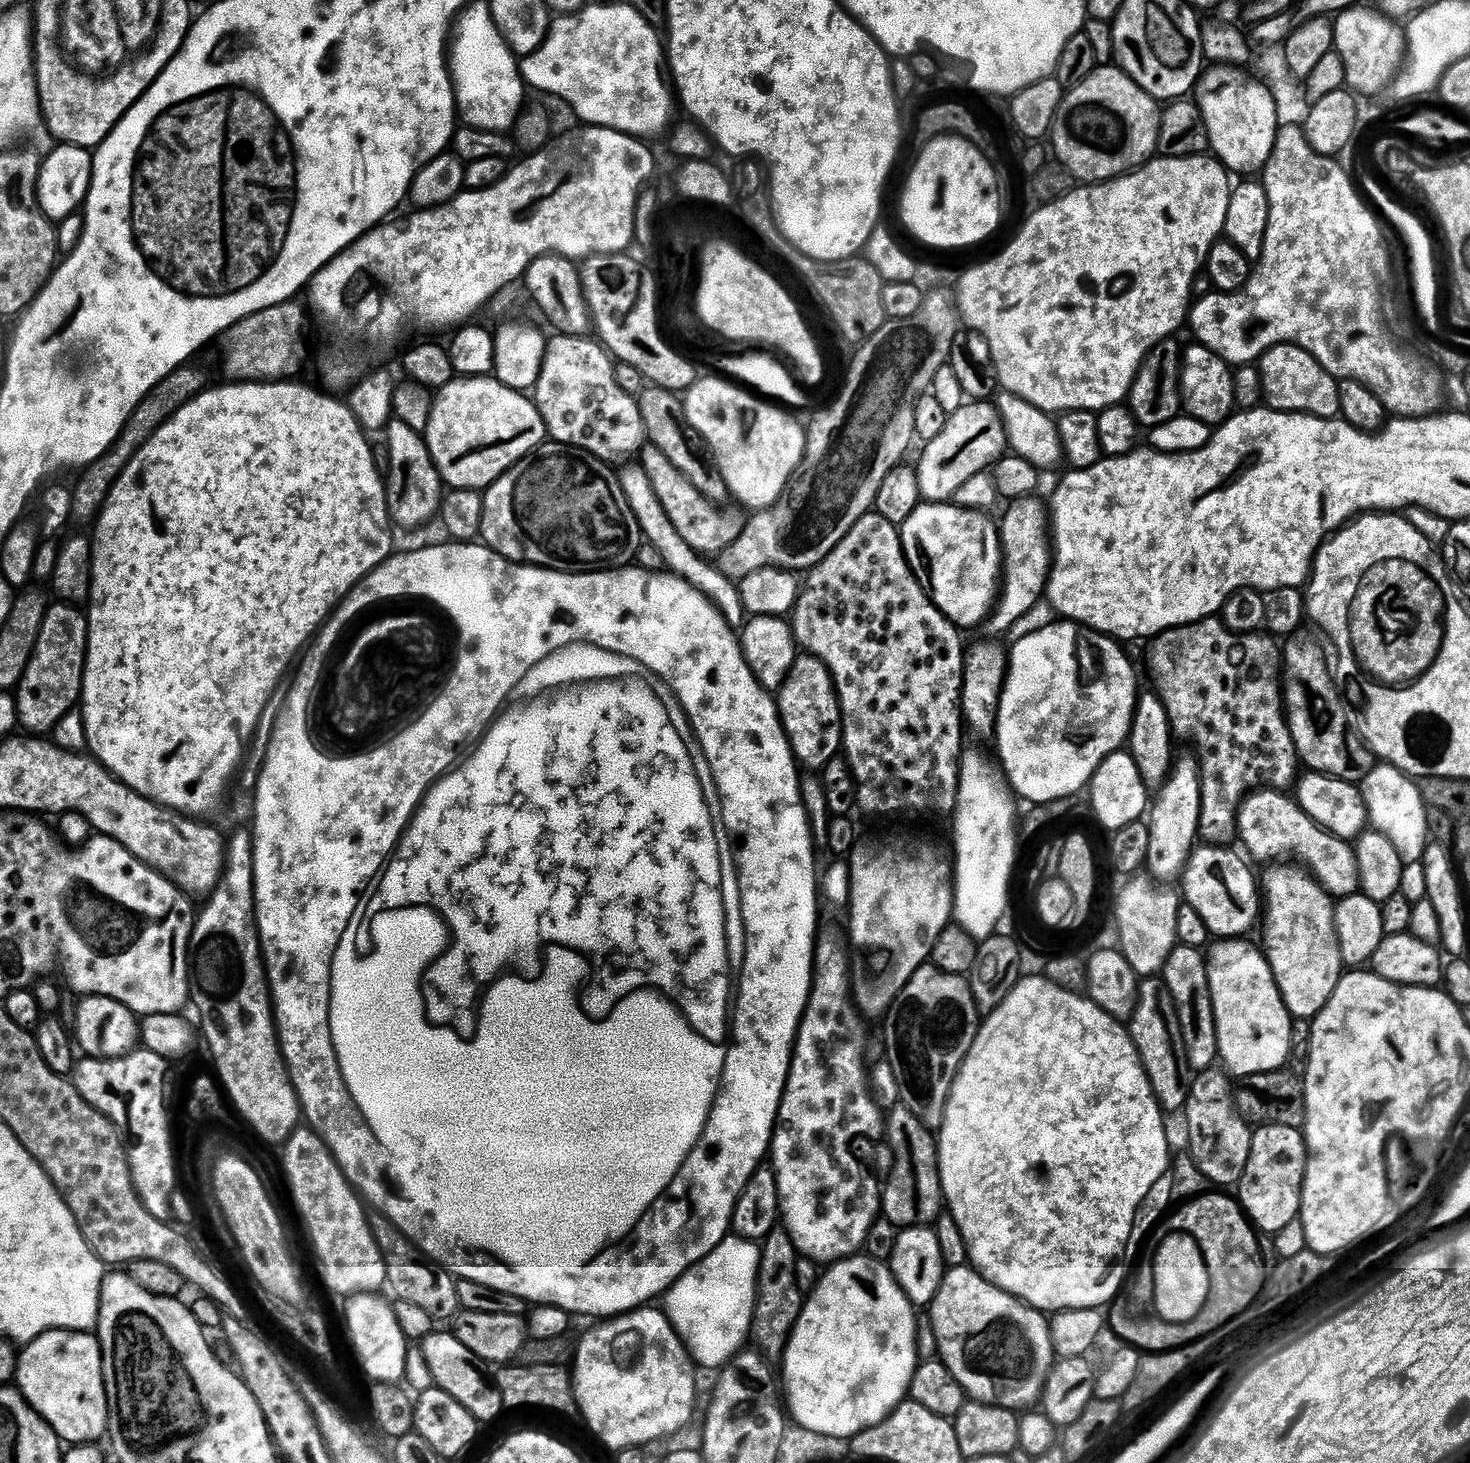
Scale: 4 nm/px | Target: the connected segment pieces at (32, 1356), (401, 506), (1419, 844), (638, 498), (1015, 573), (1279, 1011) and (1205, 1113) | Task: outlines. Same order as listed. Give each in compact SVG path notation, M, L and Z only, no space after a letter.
M57 1330L55 1332L44 1332L38 1338L27 1341L23 1345L22 1351L19 1353L20 1361L16 1367L15 1383L18 1385L18 1390L23 1394L25 1400L35 1412L38 1413L48 1425L56 1431L56 1435L60 1437L65 1445L75 1446L77 1444L96 1444L108 1432L108 1412L110 1416L110 1384L104 1381L106 1369L104 1367L104 1351L100 1348L100 1341L95 1335L88 1332L70 1332L67 1330Z
M393 419L386 429L386 443L390 450L390 472L386 477L388 514L393 525L397 529L420 528L431 520L435 521L446 485L440 479L440 471L430 454L427 439L421 433L410 430L406 422Z
M1380 762L1362 781L1362 791L1369 825L1388 839L1390 846L1394 846L1404 865L1421 863L1430 843L1428 837L1430 809L1420 792L1419 783L1392 764Z
M633 462L623 471L619 471L620 485L623 493L626 494L628 503L630 503L631 512L635 514L635 520L640 526L641 535L647 543L657 547L661 551L665 567L675 575L682 577L695 586L699 592L708 597L717 608L721 610L727 622L733 628L741 627L746 620L746 613L742 604L739 587L735 581L726 578L715 566L710 566L698 552L677 532L677 528L670 522L669 515L665 508L658 501L650 483L649 475L646 474L643 465Z
M1033 494L1024 496L1021 500L1013 500L1007 505L1008 513L1004 516L1004 521L999 521L1000 542L1002 545L1002 595L987 621L986 627L996 638L1003 637L1030 610L1034 605L1041 603L1048 587L1048 577L1052 574L1054 563L1054 541L1050 535L1050 508L1047 503L1039 500L1039 495Z
M1220 938L1207 949L1210 994L1214 1002L1214 1018L1218 1030L1219 1059L1233 1077L1243 1078L1254 1074L1278 1072L1285 1067L1288 1055L1293 1055L1293 1017L1288 1013L1286 1002L1278 990L1278 982L1268 965L1267 955L1248 938Z
M1216 1066L1199 1073L1192 1081L1182 1116L1188 1119L1188 1144L1192 1147L1188 1147L1190 1155L1206 1178L1216 1186L1239 1185L1250 1158L1253 1129L1236 1104L1233 1077Z

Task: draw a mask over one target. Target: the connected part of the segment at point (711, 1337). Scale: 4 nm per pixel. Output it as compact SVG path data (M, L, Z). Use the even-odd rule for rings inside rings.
M735 1234L729 1235L710 1255L702 1258L702 1262L698 1262L693 1268L686 1270L686 1274L679 1276L664 1293L662 1311L672 1323L672 1328L684 1344L684 1349L701 1369L704 1367L720 1370L731 1365L737 1359L736 1351L743 1346L744 1340L746 1344L749 1339L752 1316L756 1312L756 1283L761 1251L759 1243L742 1240Z

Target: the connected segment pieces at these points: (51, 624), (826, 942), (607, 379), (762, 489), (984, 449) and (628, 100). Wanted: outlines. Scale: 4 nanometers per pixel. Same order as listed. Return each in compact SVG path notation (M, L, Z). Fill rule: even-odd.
M53 603L46 614L46 622L42 622L42 630L38 634L38 642L30 658L30 666L26 666L24 676L14 689L18 724L21 729L28 731L25 733L55 733L62 720L80 704L87 653L87 615L71 603Z
M821 927L818 932L818 939L816 942L816 950L814 953L814 971L812 973L812 992L808 995L808 1004L804 1007L804 1016L800 1019L800 1033L796 1036L796 1046L792 1049L792 1069L788 1072L788 1081L786 1082L786 1086L784 1087L784 1097L782 1098L782 1102L780 1103L780 1113L776 1116L776 1131L772 1134L772 1143L770 1145L770 1167L772 1169L772 1173L776 1176L776 1181L778 1182L778 1202L780 1203L780 1224L782 1225L783 1231L787 1232L788 1237L792 1240L792 1245L795 1246L797 1253L801 1257L804 1256L808 1260L813 1260L816 1264L824 1264L823 1266L831 1266L839 1263L840 1260L846 1260L849 1256L857 1255L867 1245L868 1235L870 1234L870 1230L874 1226L874 1222L881 1215L882 1212L882 1184L881 1181L876 1181L874 1177L872 1177L872 1172L870 1169L864 1165L864 1143L867 1140L876 1140L885 1135L886 1132L886 1116L885 1113L880 1113L880 1108L876 1105L876 1100L872 1097L872 1092L868 1089L868 1072L864 1069L864 1024L860 1021L861 1013L858 1011L857 1001L854 999L854 988L852 992L852 964L848 961L848 948L850 949L849 941L846 939L845 933L844 936L839 932L836 928L824 928Z
M563 334L553 337L547 341L543 370L534 389L534 403L542 414L547 435L557 444L581 448L605 462L613 462L631 452L639 453L646 444L642 414L638 410L636 397L626 394L626 390L618 386L614 378L613 357L595 339Z
M719 375L716 376L708 376L705 380L704 377L697 379L695 386L683 393L686 418L690 422L690 426L694 426L694 430L698 430L701 438L708 443L708 449L716 459L716 469L722 474L729 493L733 497L736 495L746 507L752 508L748 510L768 508L784 493L786 486L792 481L793 474L796 473L802 462L806 435L805 425L799 424L794 417L787 416L787 414L792 414L785 411L783 407L772 402L765 402L759 395L753 394Z
M966 402L949 415L938 438L923 445L920 465L915 465L920 495L928 502L948 502L955 497L958 486L979 472L991 469L1009 447L1008 431L999 408L988 402Z
M631 3L591 4L579 12L557 15L551 21L544 44L521 59L520 72L525 85L565 100L584 119L585 125L618 130L637 138L667 133L672 120L674 88L666 75L666 48L661 33L659 36L656 33L659 31Z

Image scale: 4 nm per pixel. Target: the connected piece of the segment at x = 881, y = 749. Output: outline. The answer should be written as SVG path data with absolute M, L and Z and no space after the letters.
M875 510L868 512L859 520L830 550L828 557L819 566L807 573L808 585L803 585L799 593L799 600L795 604L794 631L797 645L805 653L817 656L828 667L832 680L836 683L836 693L840 699L840 709L844 719L843 755L852 767L852 774L856 777L856 802L862 809L868 812L948 812L955 813L956 795L958 794L958 782L960 781L960 757L964 744L964 730L966 724L962 719L962 701L960 695L964 689L964 657L966 644L960 641L961 629L952 624L936 608L935 602L924 591L923 586L916 580L912 573L906 554L903 552L901 529L897 525L887 521Z

